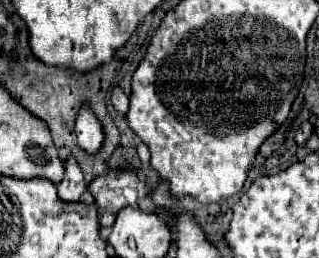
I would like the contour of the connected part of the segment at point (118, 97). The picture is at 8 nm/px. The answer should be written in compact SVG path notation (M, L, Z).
M114 87L112 91L112 105L120 111L120 113L126 113L128 111L128 97L124 95L124 91L120 87Z

